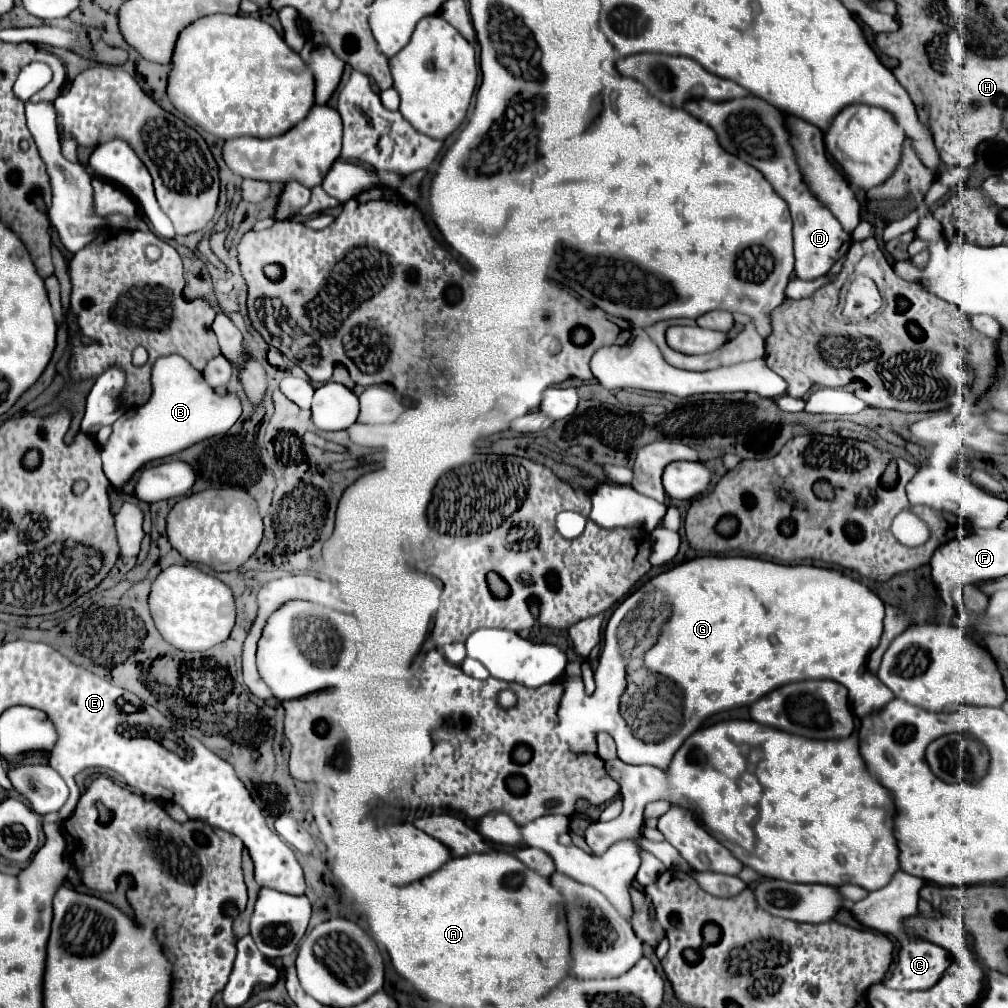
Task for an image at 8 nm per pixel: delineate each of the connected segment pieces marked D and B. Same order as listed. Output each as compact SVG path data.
M740 98L728 102L708 102L692 100L684 104L684 110L694 118L706 122L718 136L718 142L730 154L742 158L746 164L762 172L762 176L772 184L776 194L786 200L792 222L794 222L794 256L796 256L796 276L802 280L814 280L830 272L832 264L848 252L852 238L846 234L840 222L824 208L806 188L796 166L792 146L788 144L788 134L782 126L784 114L762 98Z
M172 354L158 358L152 366L152 396L150 400L112 424L112 434L102 446L100 456L104 474L114 486L122 486L138 468L150 460L172 456L196 442L212 436L224 436L240 418L242 402L236 392L218 396L182 356Z

